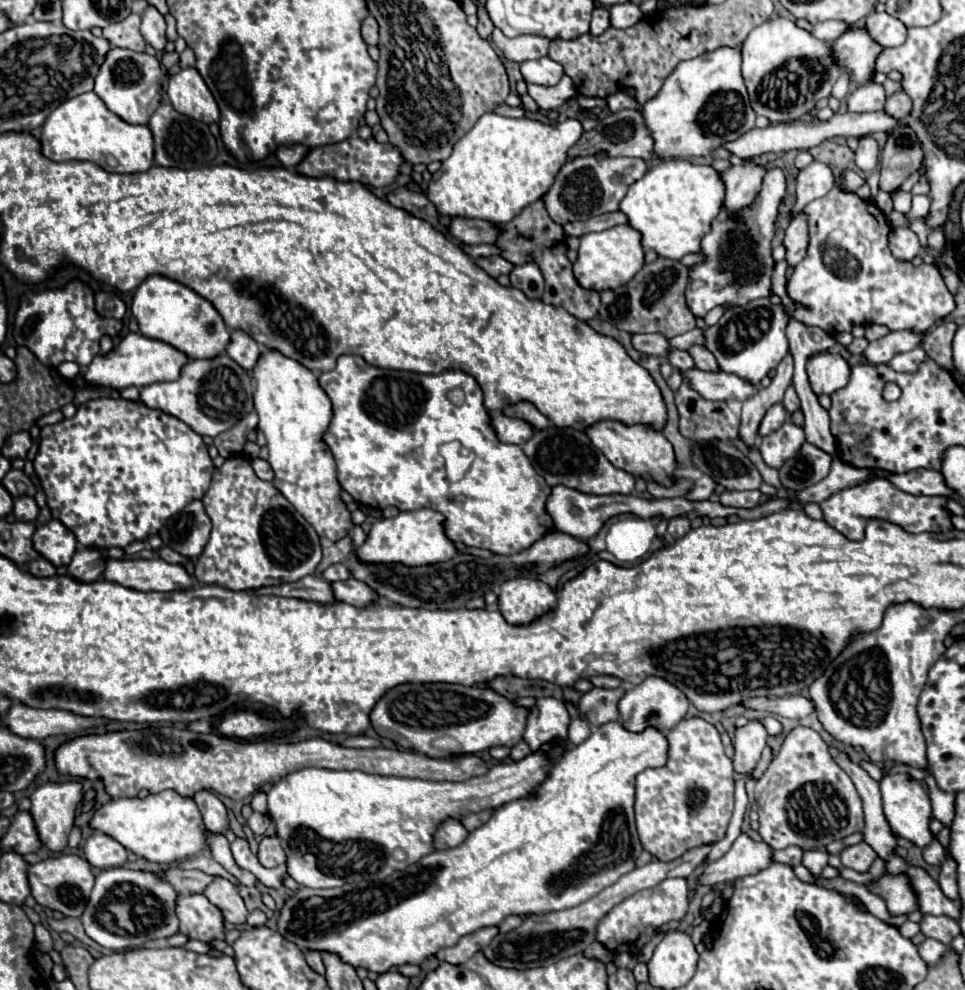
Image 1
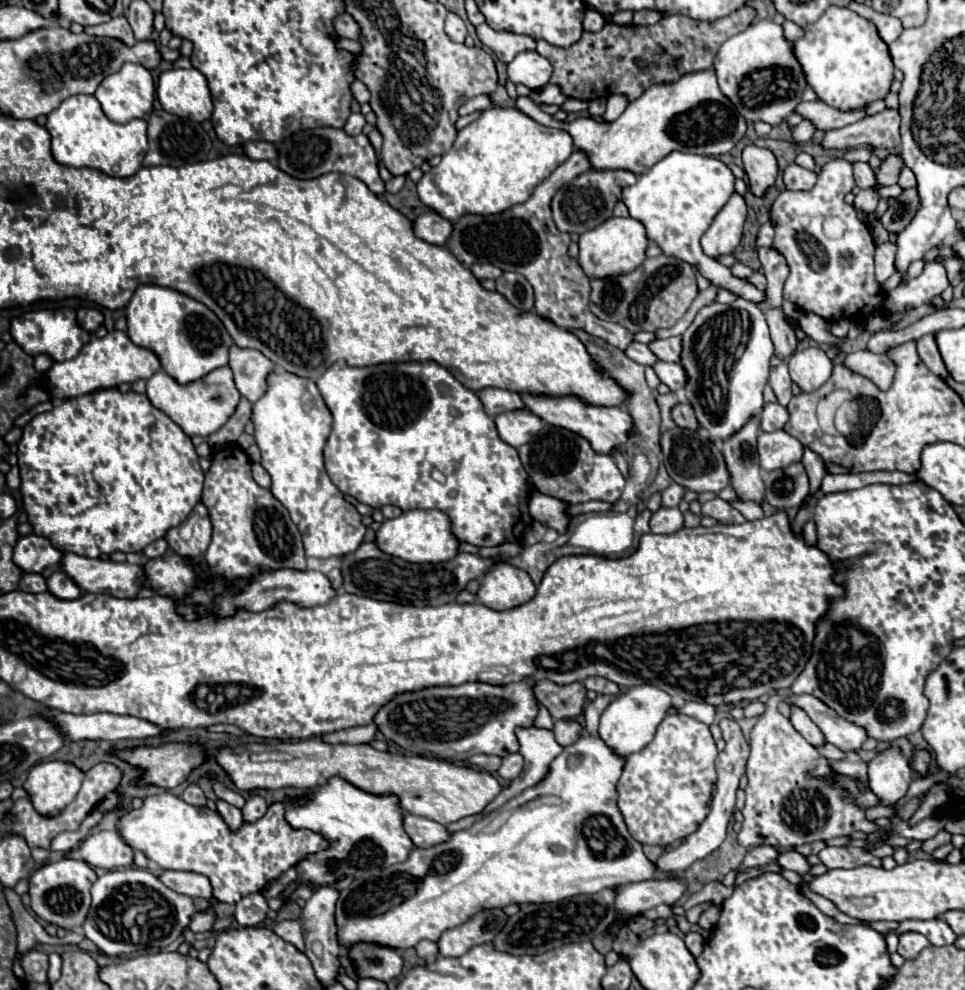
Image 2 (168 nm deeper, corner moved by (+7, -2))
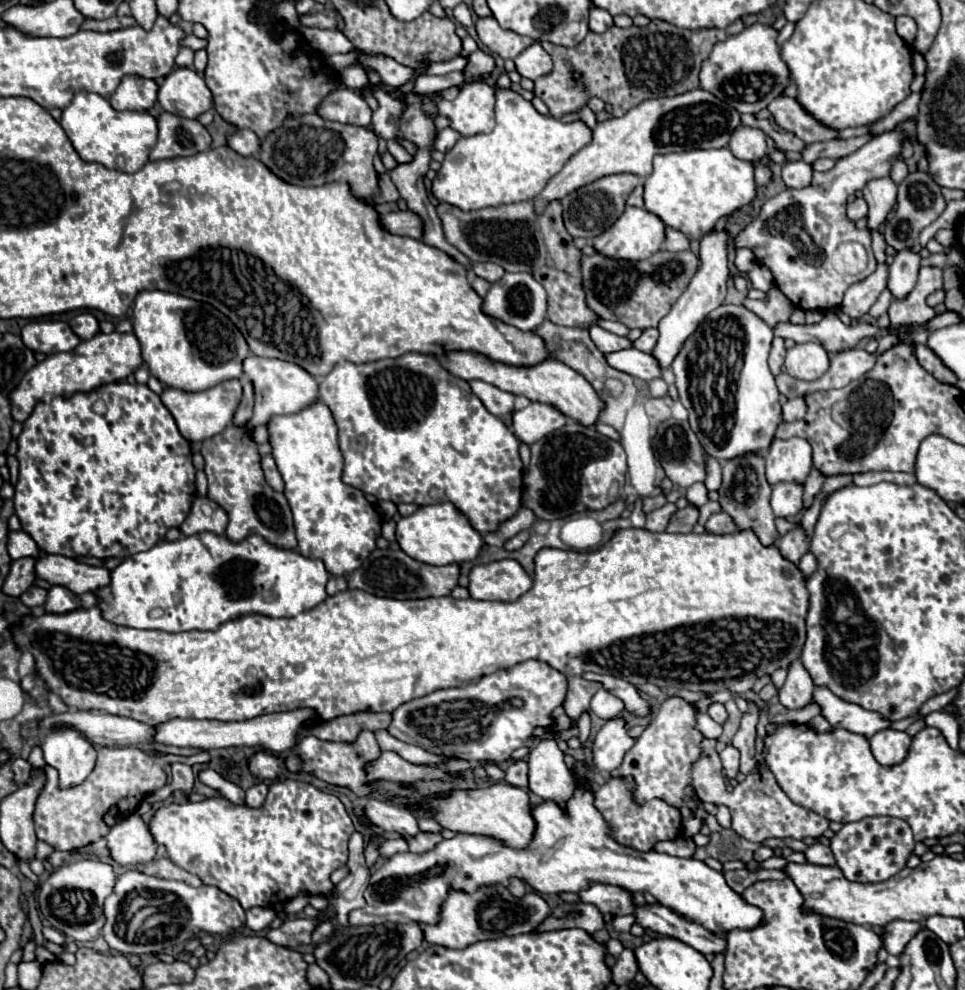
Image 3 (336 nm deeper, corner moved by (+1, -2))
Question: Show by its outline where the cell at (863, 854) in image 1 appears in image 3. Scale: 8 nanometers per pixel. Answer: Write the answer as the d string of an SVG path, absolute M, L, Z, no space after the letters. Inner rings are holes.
M815 843L811 847L807 847L807 851L803 853L807 863L815 863L815 865L833 865L833 855L829 851L829 847Z

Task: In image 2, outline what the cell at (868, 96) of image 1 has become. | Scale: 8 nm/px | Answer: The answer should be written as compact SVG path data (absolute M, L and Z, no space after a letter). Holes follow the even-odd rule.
M813 101L813 103L799 103L799 107L795 109L801 117L809 119L815 123L817 129L821 131L831 131L831 129L839 129L845 125L851 125L859 119L865 117L865 109L857 107L857 109L849 109L849 111L841 111L837 107L831 107L823 101Z

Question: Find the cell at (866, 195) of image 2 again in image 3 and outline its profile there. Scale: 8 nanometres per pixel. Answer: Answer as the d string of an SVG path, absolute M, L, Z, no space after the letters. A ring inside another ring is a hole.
M857 197L857 199L853 199L853 201L847 205L847 219L855 223L855 221L859 221L859 219L865 217L865 211L867 211L865 199L863 199L863 197Z

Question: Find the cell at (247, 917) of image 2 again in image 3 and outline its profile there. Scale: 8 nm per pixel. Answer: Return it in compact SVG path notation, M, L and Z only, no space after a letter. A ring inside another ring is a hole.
M251 907L247 911L247 927L251 931L263 931L269 927L269 923L273 921L275 913L271 909L265 909L265 907Z

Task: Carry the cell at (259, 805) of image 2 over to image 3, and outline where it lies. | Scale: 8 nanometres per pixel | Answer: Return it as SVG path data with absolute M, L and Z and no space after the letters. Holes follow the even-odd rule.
M257 783L257 785L253 785L253 787L249 787L245 791L245 803L249 807L259 807L265 801L265 795L267 795L267 785L265 783Z

